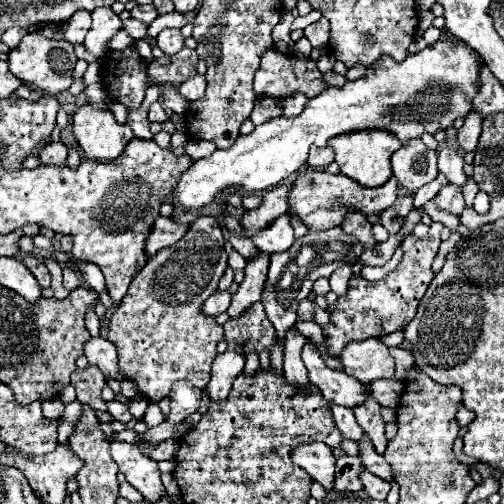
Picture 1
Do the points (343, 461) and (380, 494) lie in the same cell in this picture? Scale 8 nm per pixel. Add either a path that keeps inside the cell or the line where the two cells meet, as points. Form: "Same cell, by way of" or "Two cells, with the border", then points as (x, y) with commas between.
Two cells, with the border (363, 491), (363, 484), (362, 482), (360, 482), (359, 475), (360, 472), (363, 469), (365, 469)

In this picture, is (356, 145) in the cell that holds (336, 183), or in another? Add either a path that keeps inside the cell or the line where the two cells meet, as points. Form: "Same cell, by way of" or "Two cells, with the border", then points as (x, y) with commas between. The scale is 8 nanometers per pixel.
Two cells, with the border (341, 173), (366, 188), (382, 187), (393, 177)

